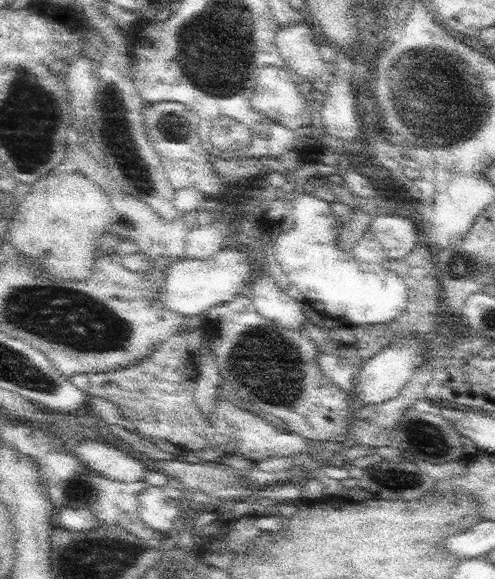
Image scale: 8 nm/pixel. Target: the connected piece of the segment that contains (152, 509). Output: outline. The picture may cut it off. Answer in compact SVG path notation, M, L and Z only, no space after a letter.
M147 485L139 496L139 513L146 526L166 535L175 528L181 511L178 499L166 494L163 487Z

